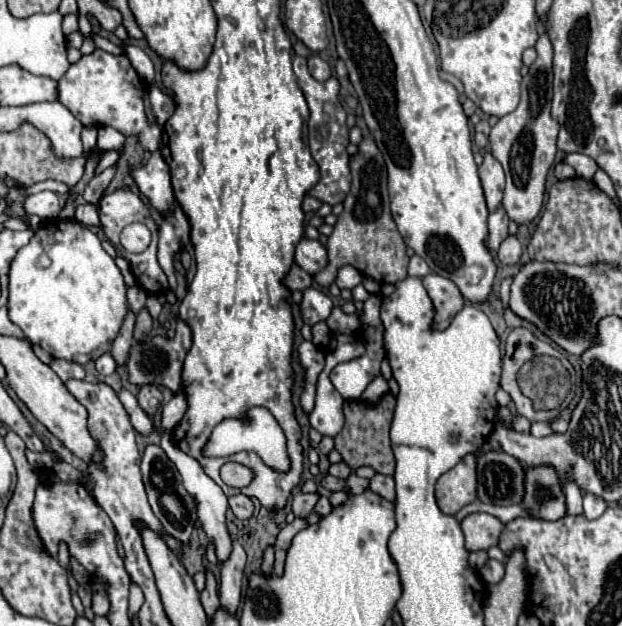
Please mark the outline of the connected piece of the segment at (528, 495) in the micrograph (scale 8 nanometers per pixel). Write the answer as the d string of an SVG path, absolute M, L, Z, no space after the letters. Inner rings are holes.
M552 465L524 467L524 497L520 505L534 519L558 521L566 515L562 479Z

